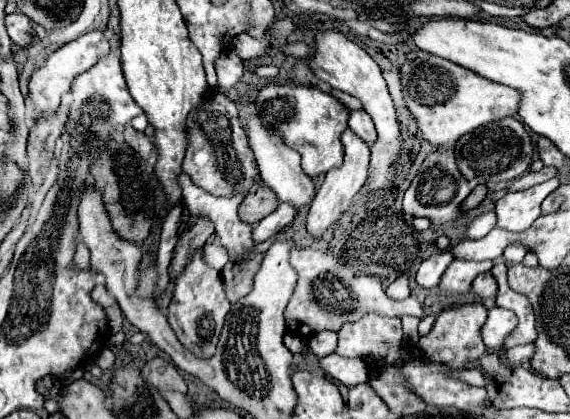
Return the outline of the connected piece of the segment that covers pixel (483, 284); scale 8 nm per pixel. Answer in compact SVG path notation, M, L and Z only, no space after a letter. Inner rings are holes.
M489 271L477 275L475 281L473 281L473 293L477 297L483 297L483 299L489 299L489 297L493 299L497 295L497 281L495 281L495 277Z

